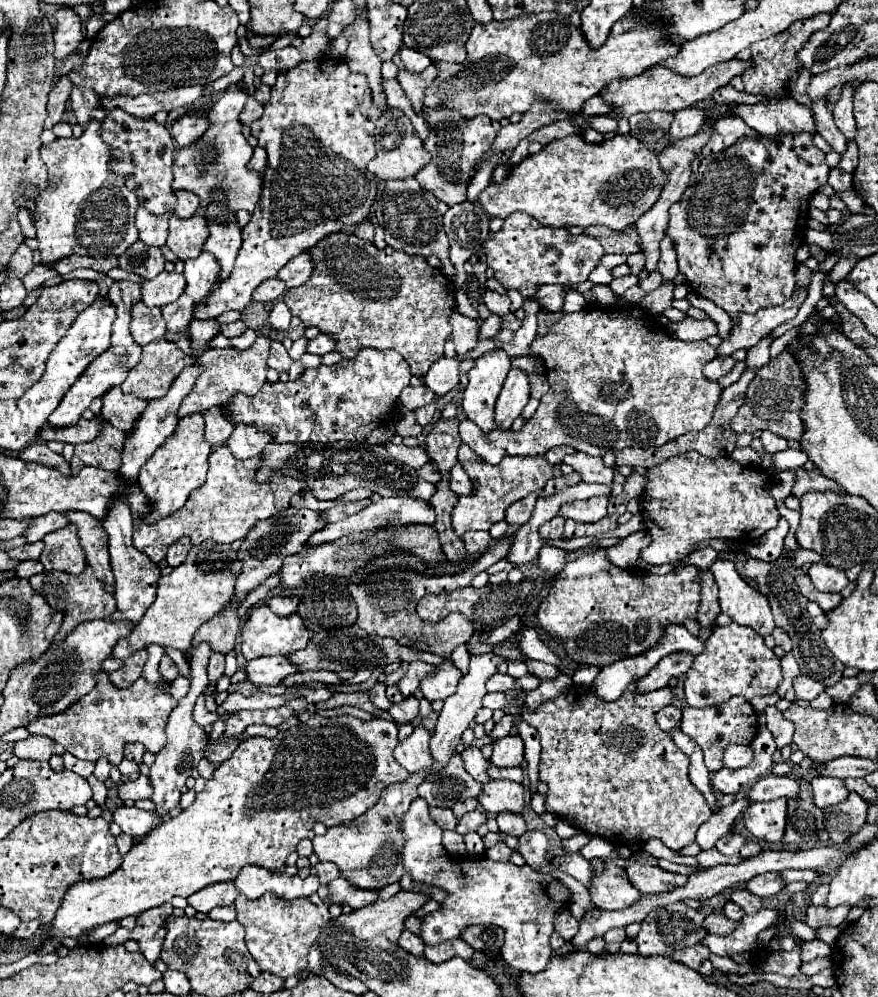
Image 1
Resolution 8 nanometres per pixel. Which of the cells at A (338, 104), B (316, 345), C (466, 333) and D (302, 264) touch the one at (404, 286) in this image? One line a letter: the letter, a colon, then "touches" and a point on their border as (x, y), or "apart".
A: touches (323, 238)
B: touches (332, 336)
C: touches (450, 323)
D: touches (311, 274)

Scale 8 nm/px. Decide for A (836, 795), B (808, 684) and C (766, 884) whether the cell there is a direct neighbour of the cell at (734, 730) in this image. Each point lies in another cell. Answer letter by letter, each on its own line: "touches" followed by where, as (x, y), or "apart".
A: apart
B: apart
C: apart

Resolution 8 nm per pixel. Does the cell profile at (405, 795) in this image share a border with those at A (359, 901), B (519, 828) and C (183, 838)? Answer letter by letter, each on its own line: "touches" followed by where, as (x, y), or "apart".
A: touches (356, 886)
B: apart
C: touches (372, 805)

